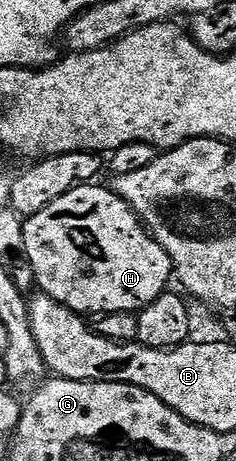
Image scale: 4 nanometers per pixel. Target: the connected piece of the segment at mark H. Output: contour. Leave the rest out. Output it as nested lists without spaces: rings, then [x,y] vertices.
[[[86,185],[63,193],[59,201],[51,201],[35,217],[24,220],[27,257],[35,269],[37,287],[82,317],[100,317],[111,313],[140,313],[151,301],[164,295],[174,278],[171,257],[149,234],[144,223],[108,186]]]

